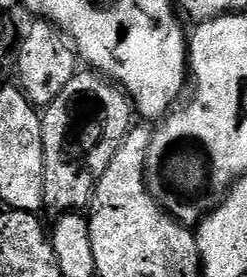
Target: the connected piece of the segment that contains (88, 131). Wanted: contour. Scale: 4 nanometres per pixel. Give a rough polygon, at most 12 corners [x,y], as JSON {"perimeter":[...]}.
{"perimeter":[[79,71],[41,114],[43,206],[91,204],[132,128],[125,89]]}

